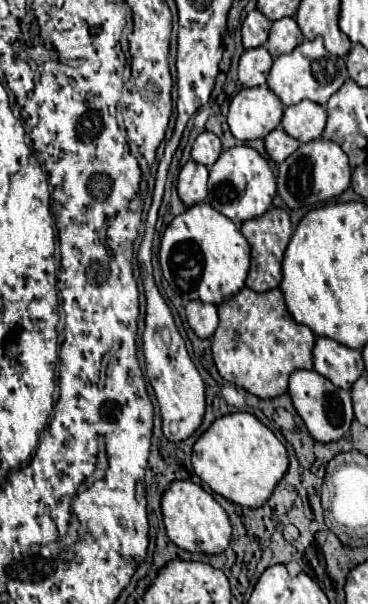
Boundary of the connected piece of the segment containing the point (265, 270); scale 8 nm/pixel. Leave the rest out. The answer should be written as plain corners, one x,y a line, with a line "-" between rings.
269,208
265,214
243,222
241,232
251,246
251,268
249,268
249,276
247,276
245,284
255,292
267,292
267,290
277,288
281,284
283,254
291,240
291,234
293,234
293,226
291,226
287,210
285,208

